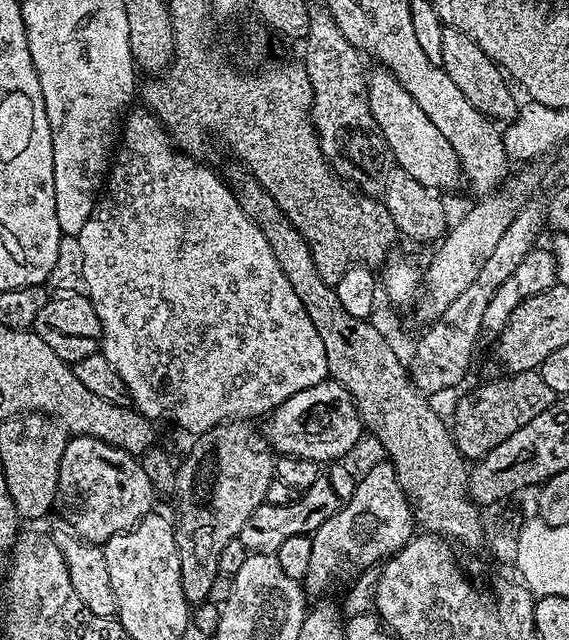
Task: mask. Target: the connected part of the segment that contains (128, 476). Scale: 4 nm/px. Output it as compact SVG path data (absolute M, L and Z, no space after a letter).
M78 434L70 437L63 452L63 460L59 464L59 480L53 504L56 513L61 513L62 520L66 522L62 523L78 538L83 538L86 542L105 543L111 536L130 526L136 526L150 513L154 509L153 497L153 481L149 479L147 472L143 472L140 461L134 455L91 436Z

